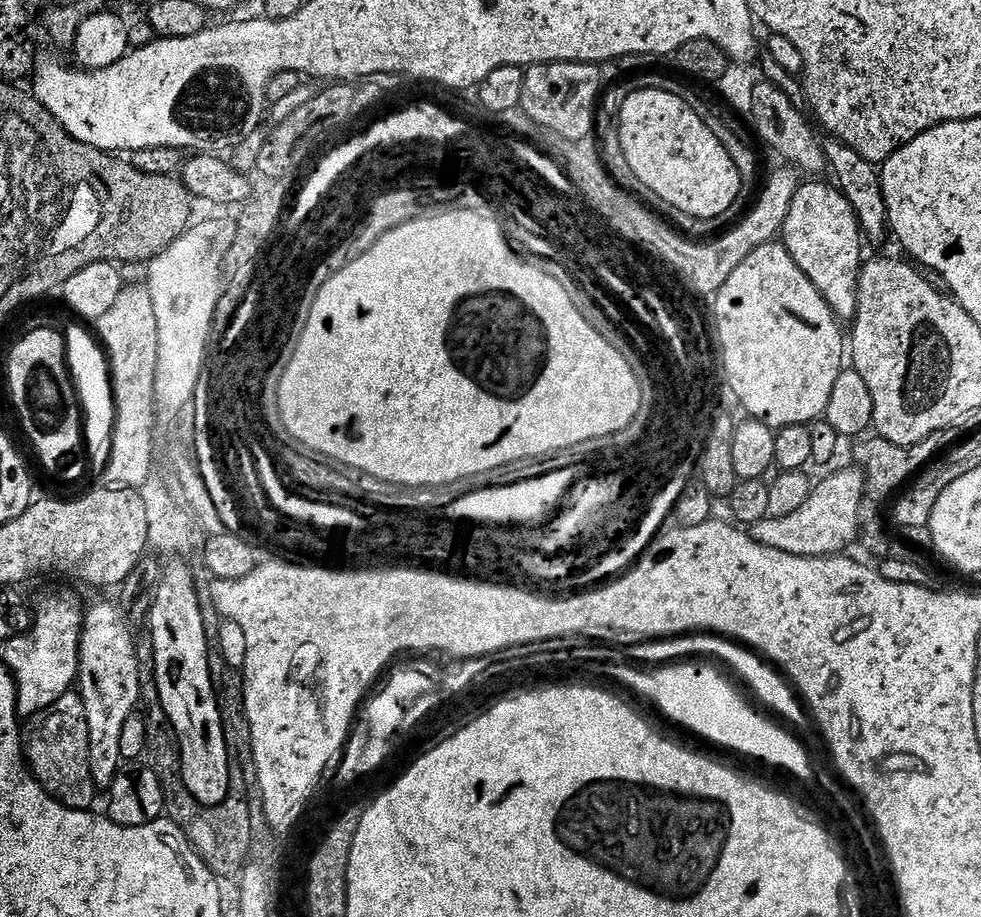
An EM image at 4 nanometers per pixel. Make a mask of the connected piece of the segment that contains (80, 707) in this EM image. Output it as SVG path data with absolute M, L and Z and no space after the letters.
M67 694L49 711L31 717L29 724L31 729L26 732L26 763L36 781L67 808L91 809L96 800L96 784L92 781L94 769L88 758L88 723L84 701L79 695Z

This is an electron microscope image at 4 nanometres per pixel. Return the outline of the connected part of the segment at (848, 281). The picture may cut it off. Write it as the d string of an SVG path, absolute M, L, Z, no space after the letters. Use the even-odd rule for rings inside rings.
M811 182L797 187L791 198L791 204L783 216L782 243L784 248L794 258L794 262L810 278L812 285L820 284L824 288L824 301L832 307L832 313L840 312L854 318L856 303L856 288L859 285L862 257L860 258L860 240L862 233L860 223L856 220L850 202L844 197L839 187L821 182ZM830 284L834 285L835 292L830 292Z

